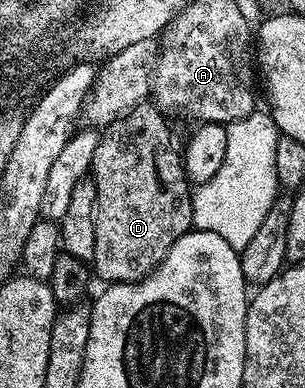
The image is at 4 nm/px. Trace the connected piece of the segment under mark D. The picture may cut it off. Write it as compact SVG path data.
M146 102L135 106L127 113L121 116L115 122L111 122L97 137L95 154L93 155L93 167L91 169L91 179L95 182L97 191L97 213L95 214L95 250L91 261L91 268L94 273L97 272L109 284L132 284L135 280L141 280L148 276L158 264L163 262L165 255L183 238L183 234L193 228L193 197L191 195L191 181L185 175L185 166L182 153L179 148L173 145L173 132L169 129L166 113L162 112L156 104Z

